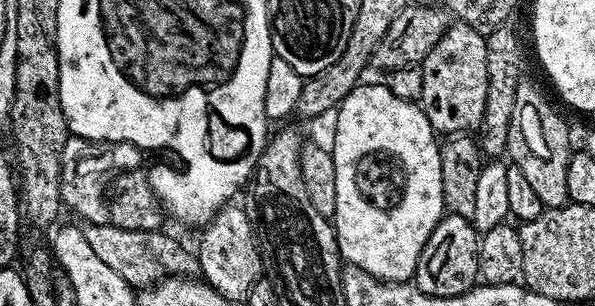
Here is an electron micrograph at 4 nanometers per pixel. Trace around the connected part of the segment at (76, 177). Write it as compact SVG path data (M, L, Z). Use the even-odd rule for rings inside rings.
M69 136L62 151L62 175L60 176L60 199L65 210L77 213L81 222L90 225L107 225L107 192L118 171L137 168L141 154L122 141L87 141L84 137Z

